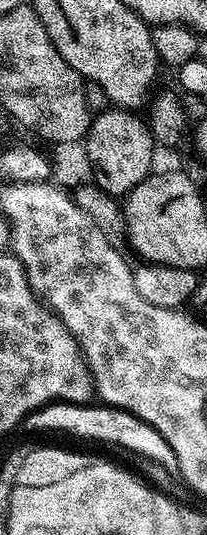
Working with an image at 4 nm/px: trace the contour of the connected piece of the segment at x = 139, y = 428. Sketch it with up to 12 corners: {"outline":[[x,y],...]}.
{"outline":[[49,402],[29,431],[61,431],[153,461],[174,479],[175,451],[121,408]]}

